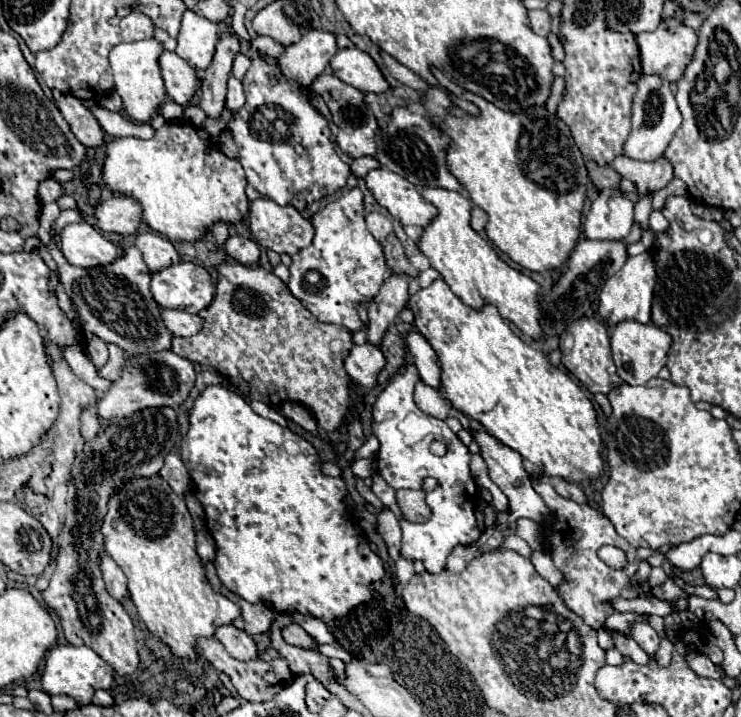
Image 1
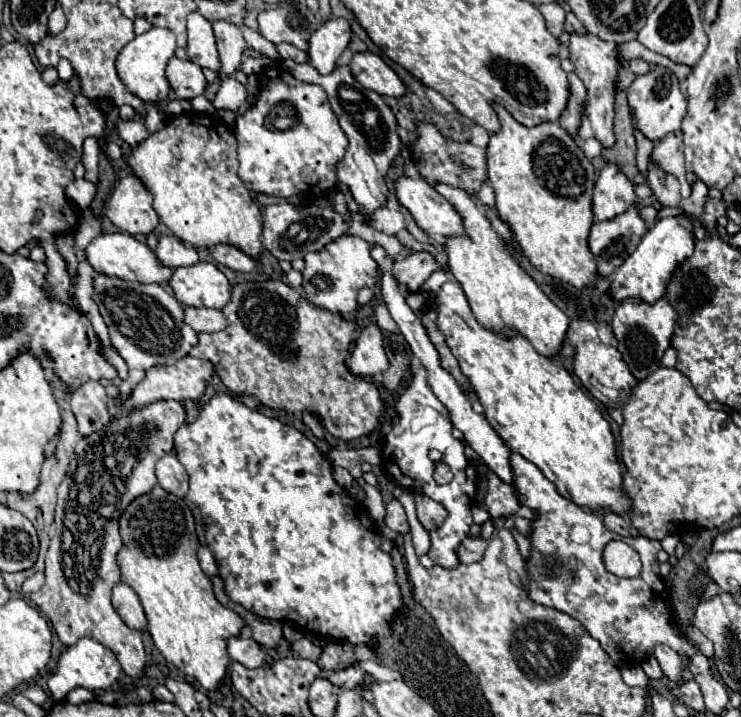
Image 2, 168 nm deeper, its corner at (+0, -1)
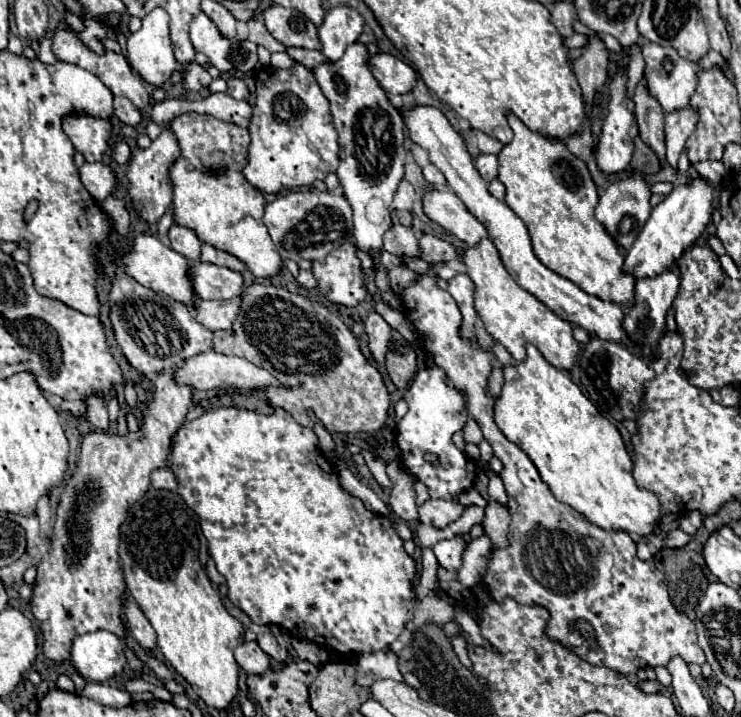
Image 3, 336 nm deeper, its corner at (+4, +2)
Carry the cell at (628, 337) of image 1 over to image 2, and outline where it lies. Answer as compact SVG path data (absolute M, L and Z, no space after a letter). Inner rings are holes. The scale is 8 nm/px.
M667 296L659 298L653 304L643 302L641 298L629 298L615 310L611 326L613 326L615 338L619 340L619 352L623 354L623 360L631 366L631 372L635 374L637 380L651 376L659 368L661 358L671 344L675 318L677 318L677 312L671 306Z

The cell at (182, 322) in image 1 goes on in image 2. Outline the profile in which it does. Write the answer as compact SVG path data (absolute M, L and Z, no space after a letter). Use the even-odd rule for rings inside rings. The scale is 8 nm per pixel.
M187 306L185 318L187 318L187 324L193 326L195 332L219 332L227 326L227 320L225 320L223 312L217 310L217 308Z

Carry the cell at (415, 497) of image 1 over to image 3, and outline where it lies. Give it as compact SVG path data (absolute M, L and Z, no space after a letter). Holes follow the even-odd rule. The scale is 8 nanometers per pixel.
M427 499L419 507L419 521L425 525L433 525L437 529L443 529L449 523L457 521L463 511L465 511L465 507L457 499L451 499L451 501Z

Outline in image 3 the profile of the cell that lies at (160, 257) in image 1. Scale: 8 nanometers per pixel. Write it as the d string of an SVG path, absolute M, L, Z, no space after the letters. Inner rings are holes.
M177 223L171 225L169 229L169 247L177 253L181 253L185 259L189 259L191 263L199 261L201 255L201 241L197 239L197 235L191 229L185 229Z

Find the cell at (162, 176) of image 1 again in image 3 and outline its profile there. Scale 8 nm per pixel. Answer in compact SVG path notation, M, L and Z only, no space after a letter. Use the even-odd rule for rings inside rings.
M185 113L171 121L169 131L177 137L181 149L179 159L169 167L175 223L195 231L201 243L209 243L241 259L255 277L279 273L281 257L263 225L263 193L247 183L241 173L247 163L247 129L219 121L211 115Z

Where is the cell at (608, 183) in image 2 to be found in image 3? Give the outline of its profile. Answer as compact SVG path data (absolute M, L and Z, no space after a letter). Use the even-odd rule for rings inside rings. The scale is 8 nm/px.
M623 73L615 75L609 89L611 89L611 97L609 97L609 115L605 117L603 123L603 133L597 145L597 167L603 175L613 175L617 171L625 171L629 167L631 161L631 153L633 153L633 137L637 135L637 121L635 121L635 111L633 111L633 101L627 99L625 95L625 81L627 77Z

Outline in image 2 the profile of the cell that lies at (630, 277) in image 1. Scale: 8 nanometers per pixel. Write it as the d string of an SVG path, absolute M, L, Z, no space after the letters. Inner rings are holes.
M679 214L679 216L667 216L659 218L653 228L647 230L647 234L641 238L637 250L613 272L611 276L611 298L623 302L627 298L639 296L645 302L655 302L655 298L661 298L665 294L667 282L671 280L671 274L679 264L683 264L695 248L695 236L693 236L693 222Z

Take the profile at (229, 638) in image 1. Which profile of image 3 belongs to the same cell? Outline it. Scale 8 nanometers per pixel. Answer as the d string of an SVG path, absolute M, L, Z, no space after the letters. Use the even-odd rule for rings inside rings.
M245 641L239 647L235 647L235 659L239 663L239 667L245 673L253 673L253 675L261 675L267 671L269 667L269 655L265 651L261 651L261 647L257 645L257 641Z

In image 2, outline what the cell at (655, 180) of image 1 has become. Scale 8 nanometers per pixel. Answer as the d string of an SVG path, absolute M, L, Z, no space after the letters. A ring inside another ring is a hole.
M679 130L671 132L663 140L659 140L655 144L655 150L653 150L651 158L655 158L655 162L659 162L659 166L663 166L663 170L677 176L677 180L681 184L682 198L689 197L691 185L685 177L687 171L685 164L683 164L683 136L681 136L681 132Z

